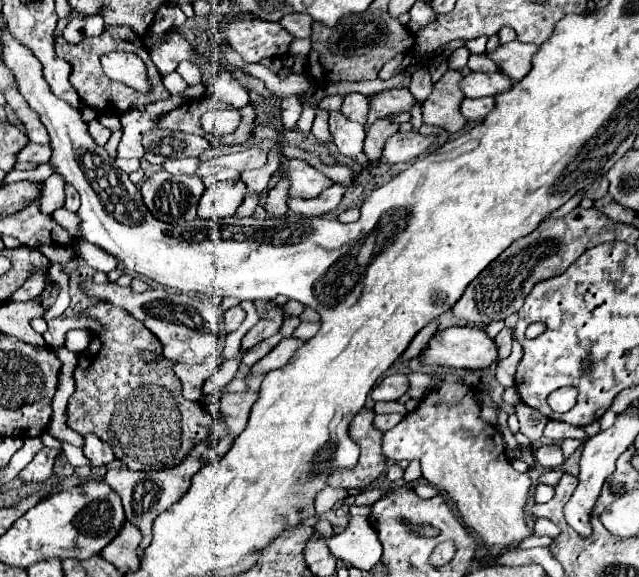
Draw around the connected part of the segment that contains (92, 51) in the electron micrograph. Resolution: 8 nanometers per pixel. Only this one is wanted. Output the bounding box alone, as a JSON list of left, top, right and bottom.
[55,26,169,116]

